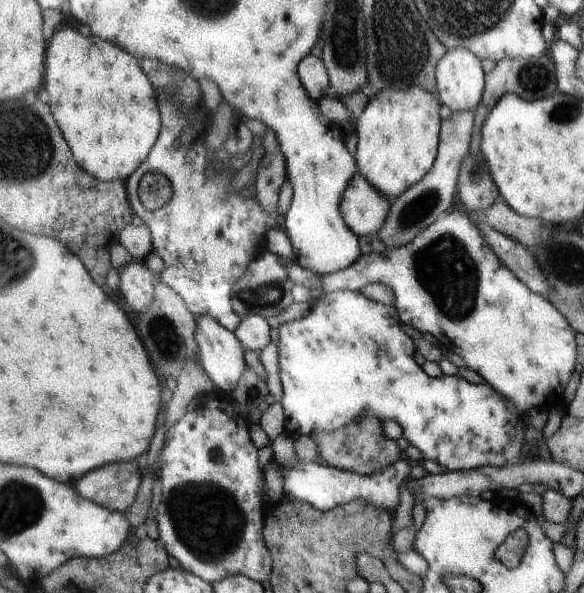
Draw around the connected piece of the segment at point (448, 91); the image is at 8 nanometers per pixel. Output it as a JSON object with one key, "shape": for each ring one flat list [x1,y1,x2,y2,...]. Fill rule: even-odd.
{"shape":[[468,48,449,49,438,63,440,102,452,112,476,109,484,98,486,73,481,59]]}

